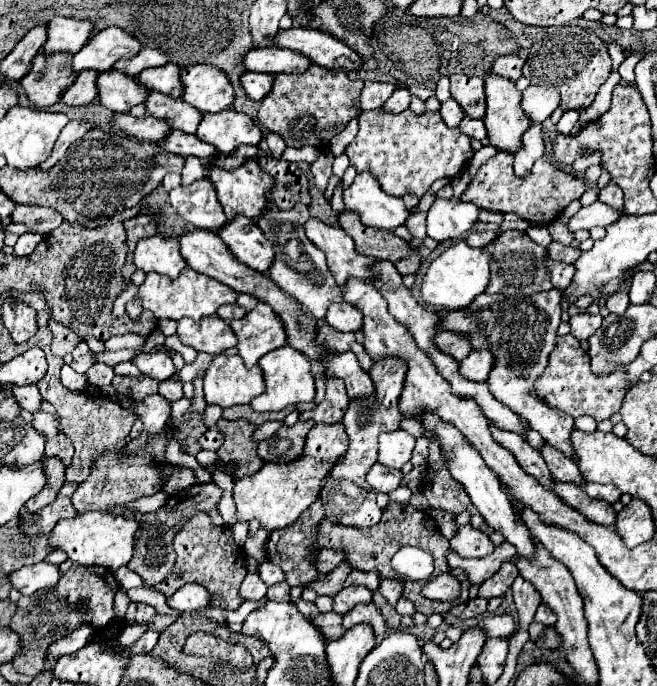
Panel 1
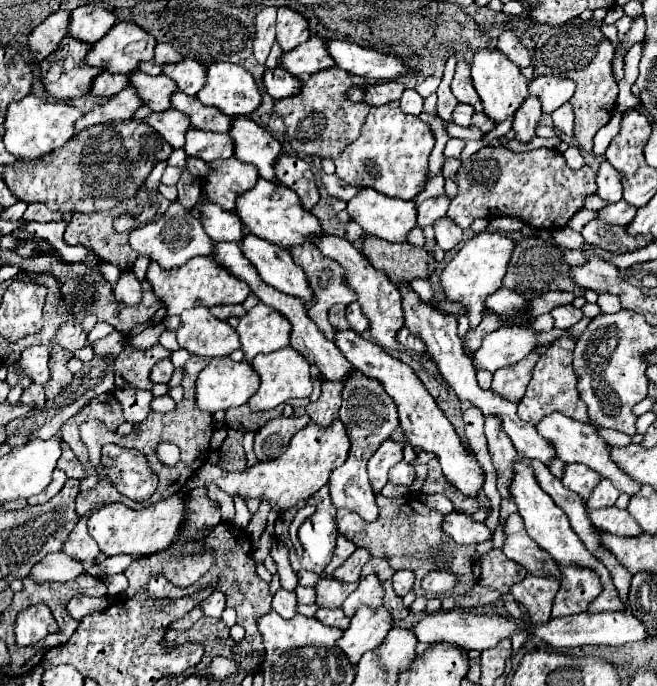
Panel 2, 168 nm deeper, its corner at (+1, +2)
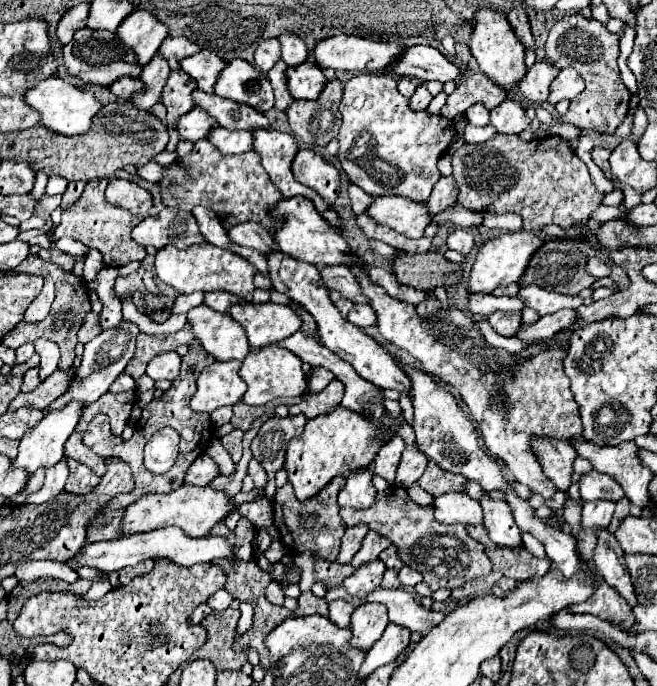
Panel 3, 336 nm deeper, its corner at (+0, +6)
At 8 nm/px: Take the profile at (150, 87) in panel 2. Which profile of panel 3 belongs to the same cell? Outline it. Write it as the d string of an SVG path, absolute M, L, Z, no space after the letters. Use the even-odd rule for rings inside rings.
M173 70L169 74L169 80L161 94L161 104L167 108L167 128L169 128L169 136L171 136L171 140L167 144L169 152L175 152L175 148L179 144L179 136L173 130L175 120L193 108L193 102L191 102L193 90L195 90L195 80L189 74L185 74L183 70Z

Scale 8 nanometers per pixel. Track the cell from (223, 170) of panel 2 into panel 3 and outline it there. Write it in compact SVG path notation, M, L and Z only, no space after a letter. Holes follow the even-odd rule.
M203 138L195 144L195 150L187 158L179 158L179 162L167 166L165 174L167 176L161 180L165 206L191 212L197 204L201 204L205 208L211 208L221 218L221 224L225 228L247 220L255 220L267 230L275 228L275 222L269 218L267 208L275 206L283 196L269 180L269 174L261 166L257 152L225 156L207 138Z

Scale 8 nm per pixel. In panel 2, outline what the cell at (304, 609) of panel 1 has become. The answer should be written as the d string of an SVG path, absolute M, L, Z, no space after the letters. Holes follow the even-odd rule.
M280 588L280 590L274 594L272 610L276 610L282 618L292 618L292 616L296 616L296 604L298 604L298 602L296 602L296 594Z

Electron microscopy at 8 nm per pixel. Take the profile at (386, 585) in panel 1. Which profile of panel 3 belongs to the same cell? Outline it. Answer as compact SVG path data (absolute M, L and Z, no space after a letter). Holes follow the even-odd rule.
M403 566L401 570L399 570L399 582L401 582L401 586L415 586L417 582L421 582L423 578L419 576L419 572L415 572L413 568L407 568L407 566Z

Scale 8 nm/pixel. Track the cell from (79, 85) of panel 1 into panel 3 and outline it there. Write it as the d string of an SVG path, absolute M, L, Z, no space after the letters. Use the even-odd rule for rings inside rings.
M117 78L117 80L109 86L109 90L111 90L115 96L123 98L123 100L127 100L129 96L133 96L133 94L139 92L141 88L143 88L143 84L141 84L139 78Z

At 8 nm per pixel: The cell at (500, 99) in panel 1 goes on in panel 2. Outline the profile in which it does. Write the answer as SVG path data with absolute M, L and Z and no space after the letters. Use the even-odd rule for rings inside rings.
M480 48L474 52L472 58L472 80L474 88L482 98L484 112L494 118L496 122L502 122L506 118L514 116L514 110L522 104L522 100L528 96L528 80L520 72L520 68L498 48Z

